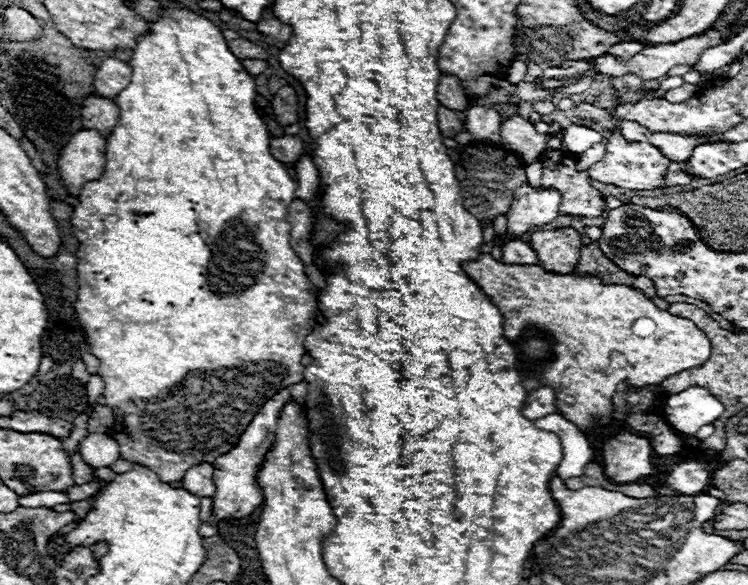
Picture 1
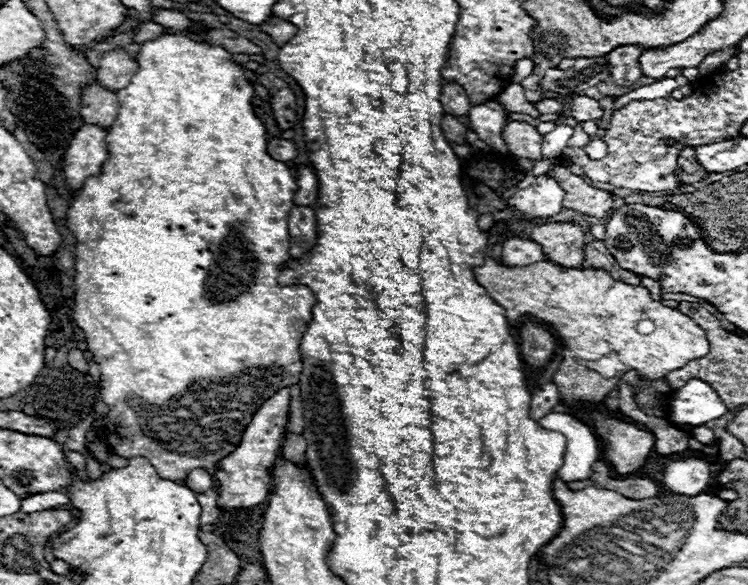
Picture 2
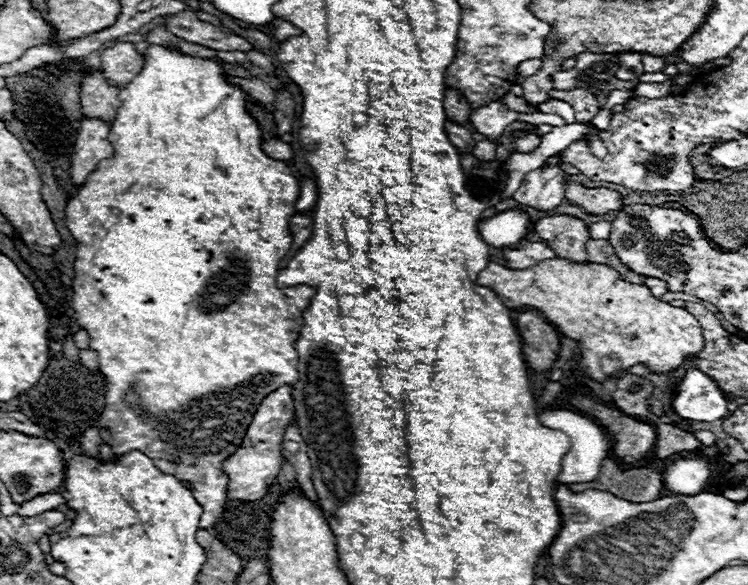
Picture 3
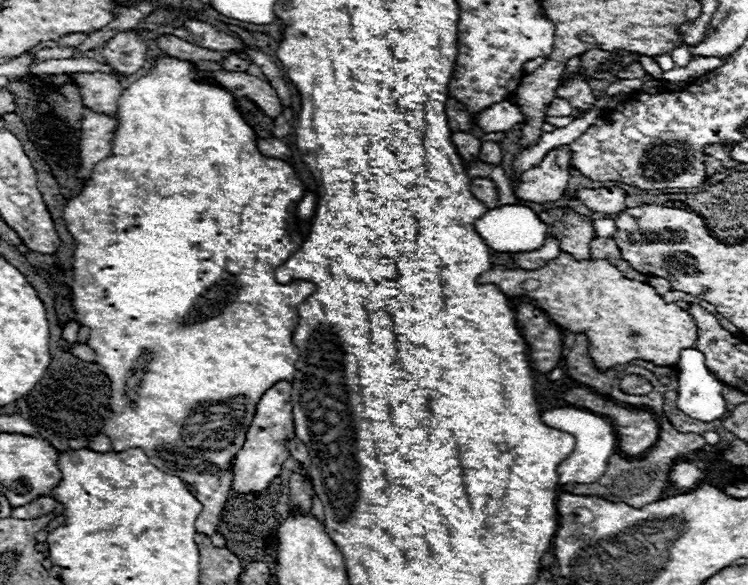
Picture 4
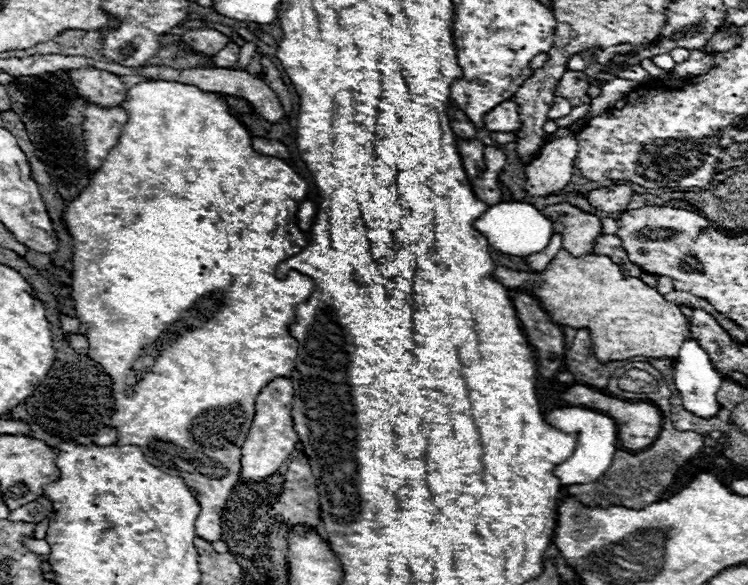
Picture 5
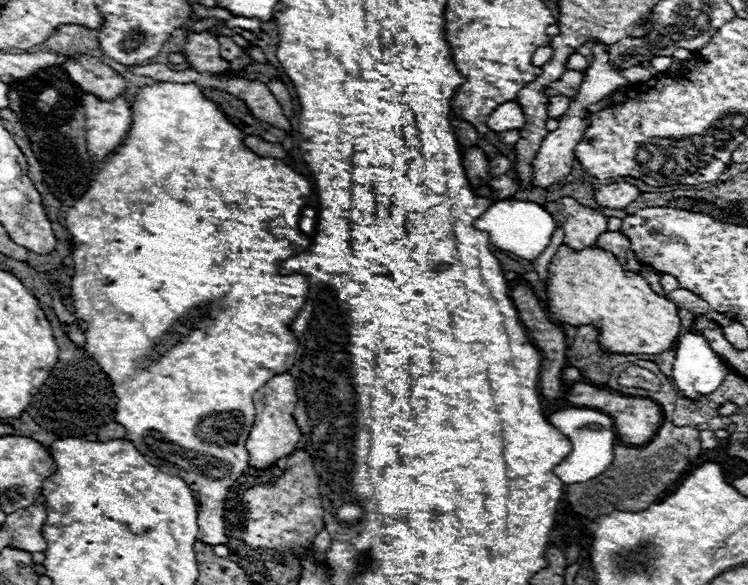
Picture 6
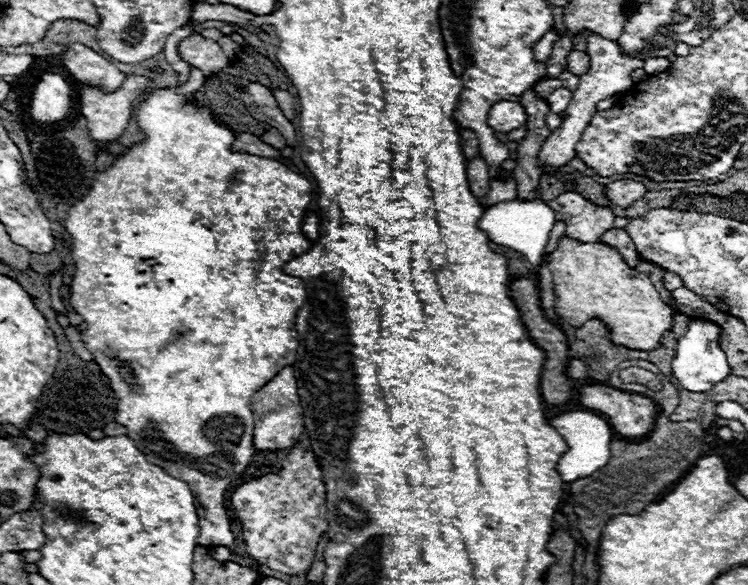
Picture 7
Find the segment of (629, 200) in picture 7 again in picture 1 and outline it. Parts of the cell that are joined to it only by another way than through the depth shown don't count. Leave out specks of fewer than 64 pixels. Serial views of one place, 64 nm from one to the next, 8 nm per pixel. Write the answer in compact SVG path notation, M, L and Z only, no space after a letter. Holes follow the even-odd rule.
M562 150L544 152L544 174L542 186L554 186L562 192L560 214L572 216L602 216L606 210L606 200L602 192L592 188L590 178L586 172L576 172L576 160Z

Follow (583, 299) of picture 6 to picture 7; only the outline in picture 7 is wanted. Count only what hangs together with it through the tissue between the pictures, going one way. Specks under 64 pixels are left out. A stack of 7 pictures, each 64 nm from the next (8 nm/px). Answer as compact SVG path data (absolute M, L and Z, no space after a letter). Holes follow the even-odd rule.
M568 236L558 240L548 268L554 280L556 314L580 328L590 318L600 318L612 328L612 342L626 348L654 350L662 332L672 328L672 308L664 304L648 276L630 268L618 250L602 242L578 242Z

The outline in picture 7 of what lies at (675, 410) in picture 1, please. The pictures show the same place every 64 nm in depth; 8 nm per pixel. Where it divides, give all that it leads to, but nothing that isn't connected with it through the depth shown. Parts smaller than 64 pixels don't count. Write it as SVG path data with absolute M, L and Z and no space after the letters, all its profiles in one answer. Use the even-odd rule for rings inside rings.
M694 318L688 324L686 334L678 340L676 346L676 356L672 362L672 374L674 378L690 392L706 392L712 386L716 386L718 382L722 382L728 374L730 374L730 364L726 358L726 352L720 346L722 340L722 326L712 322L712 320L704 320L704 318Z

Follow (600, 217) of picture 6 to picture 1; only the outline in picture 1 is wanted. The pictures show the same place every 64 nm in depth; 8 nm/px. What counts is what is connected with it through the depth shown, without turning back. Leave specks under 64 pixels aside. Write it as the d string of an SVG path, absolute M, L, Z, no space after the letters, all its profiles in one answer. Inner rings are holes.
M574 228L538 230L532 234L530 244L538 254L538 262L546 270L568 274L580 262L582 236Z

